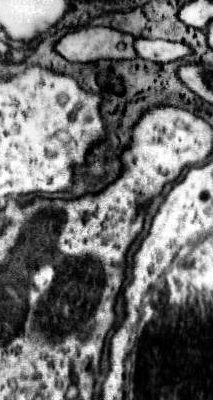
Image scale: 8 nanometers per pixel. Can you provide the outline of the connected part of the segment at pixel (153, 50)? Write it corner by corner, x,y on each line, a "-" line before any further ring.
136,39
134,49
140,59
152,63
170,63
192,53
190,47
184,43
172,43
162,39

